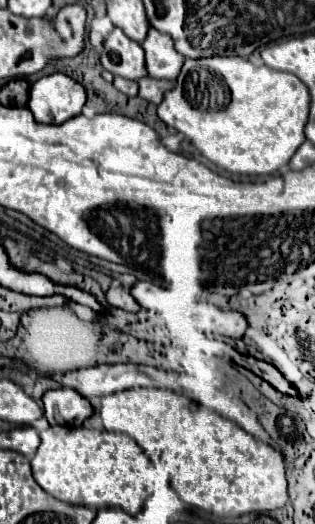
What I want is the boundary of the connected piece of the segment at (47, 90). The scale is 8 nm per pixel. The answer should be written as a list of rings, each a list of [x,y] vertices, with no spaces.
[[[58,72],[40,78],[30,88],[28,108],[42,124],[62,124],[82,112],[86,90],[70,76]]]

